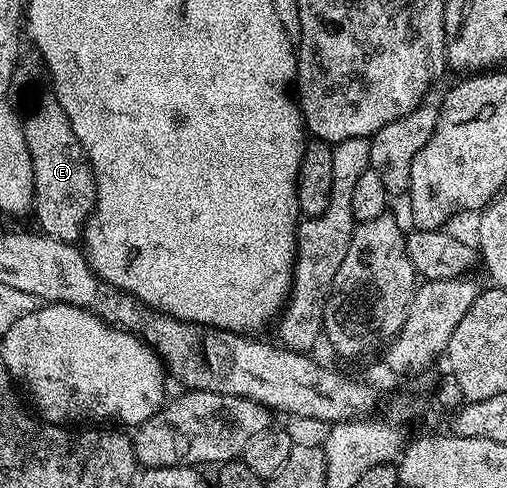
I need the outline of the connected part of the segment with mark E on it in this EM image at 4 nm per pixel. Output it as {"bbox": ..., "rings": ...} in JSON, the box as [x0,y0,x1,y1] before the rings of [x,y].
{"bbox":[24,98,97,242],"rings":[[[49,98],[42,102],[38,108],[29,112],[29,117],[24,117],[25,137],[27,150],[31,154],[31,170],[33,171],[33,206],[32,215],[37,215],[36,227],[42,233],[56,240],[77,242],[82,239],[85,222],[89,219],[90,212],[94,211],[97,202],[97,179],[93,177],[93,168],[89,159],[81,149],[79,138],[75,138],[75,130],[71,130],[71,118],[59,106],[56,98]]]}

